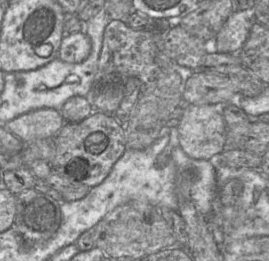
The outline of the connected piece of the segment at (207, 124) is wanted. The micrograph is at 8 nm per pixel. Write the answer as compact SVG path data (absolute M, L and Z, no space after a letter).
M185 105L177 130L180 147L192 158L210 161L225 150L228 128L217 105Z

